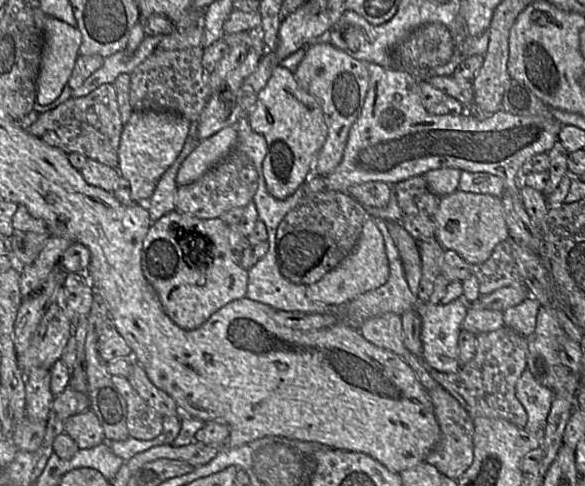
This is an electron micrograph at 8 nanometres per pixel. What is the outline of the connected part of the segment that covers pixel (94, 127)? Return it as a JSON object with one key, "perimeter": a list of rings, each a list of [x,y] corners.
{"perimeter":[[[104,84],[86,96],[72,97],[52,110],[41,113],[39,119],[26,130],[39,138],[48,131],[54,131],[60,145],[48,145],[57,147],[67,154],[80,153],[88,159],[116,168],[123,126],[114,84]]]}

